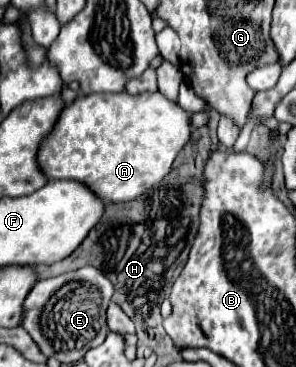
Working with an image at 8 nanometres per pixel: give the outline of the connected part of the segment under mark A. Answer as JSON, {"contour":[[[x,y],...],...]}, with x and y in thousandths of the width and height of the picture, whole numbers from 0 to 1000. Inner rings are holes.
{"contour":[[[544,248],[436,259],[409,253],[307,253],[267,259],[213,297],[199,341],[139,390],[132,455],[159,466],[166,488],[253,488],[307,510],[348,548],[449,548],[517,504],[544,499],[578,466],[584,439],[645,384],[645,313],[591,275],[571,275]]]}

